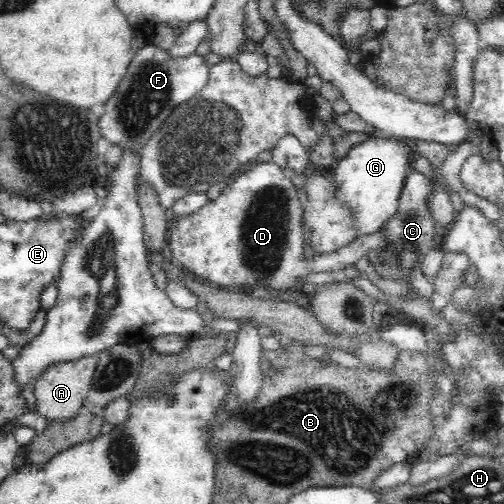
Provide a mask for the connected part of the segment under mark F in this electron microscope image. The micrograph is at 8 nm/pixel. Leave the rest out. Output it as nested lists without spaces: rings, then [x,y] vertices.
[[[152,43],[143,46],[132,58],[126,76],[122,78],[122,86],[118,86],[116,94],[104,104],[100,134],[122,150],[135,148],[141,156],[144,144],[162,126],[162,118],[166,118],[166,114],[170,114],[179,103],[186,102],[202,90],[208,82],[210,67],[204,57],[196,53],[176,58]]]

